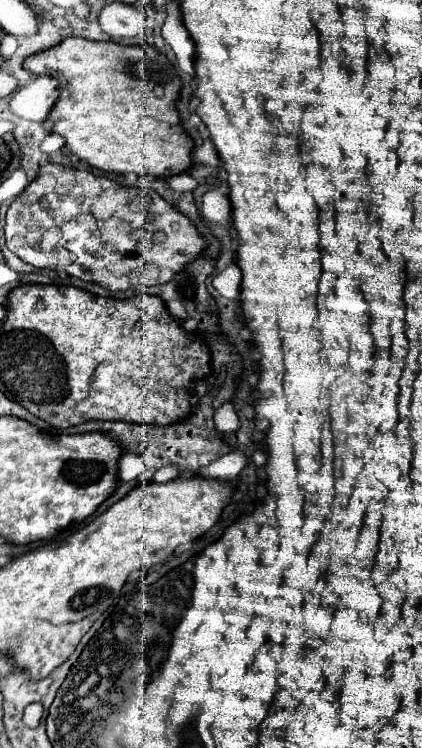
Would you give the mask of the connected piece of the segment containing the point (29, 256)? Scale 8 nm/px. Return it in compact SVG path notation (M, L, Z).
M62 164L42 166L28 190L14 198L6 214L4 236L6 246L24 262L36 268L62 270L110 290L164 284L206 248L206 242L200 238L194 224L152 190L140 188L138 200L138 188L124 188L104 176L94 176L88 170Z

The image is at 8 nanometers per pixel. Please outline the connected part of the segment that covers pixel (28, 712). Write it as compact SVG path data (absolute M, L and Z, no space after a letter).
M30 704L30 706L24 710L24 724L30 726L30 728L36 728L38 722L40 722L40 718L42 718L42 714L44 714L42 704Z

